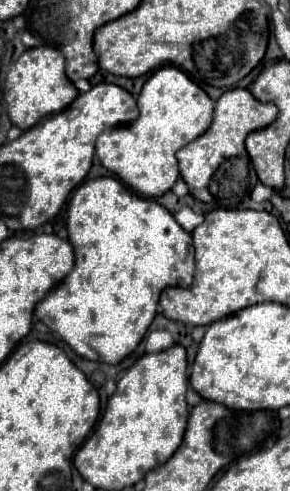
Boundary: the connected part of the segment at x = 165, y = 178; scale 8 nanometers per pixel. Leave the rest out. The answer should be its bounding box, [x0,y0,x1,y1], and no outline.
[97,68,213,198]

